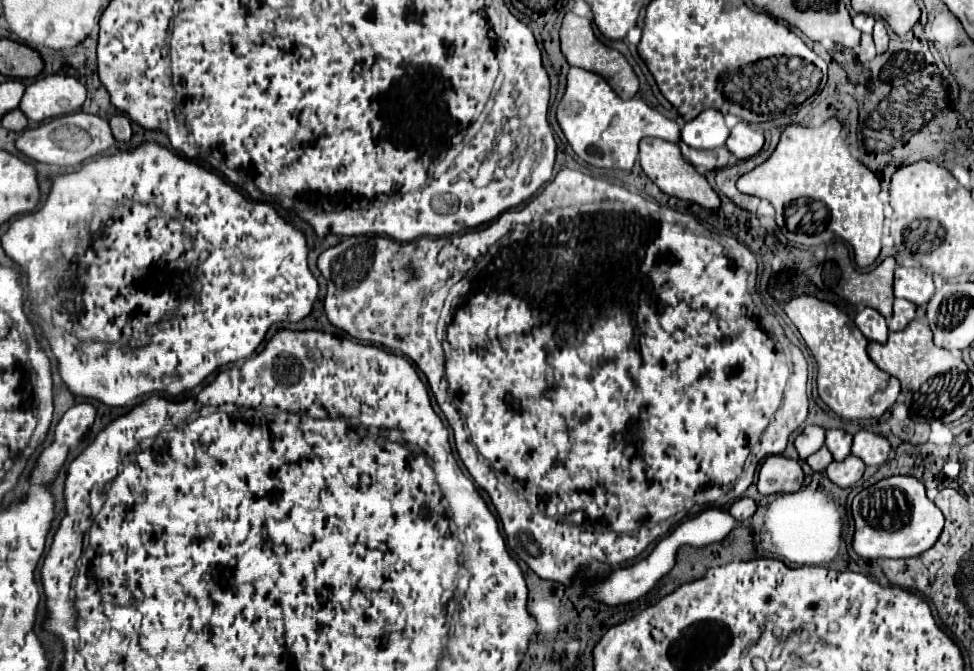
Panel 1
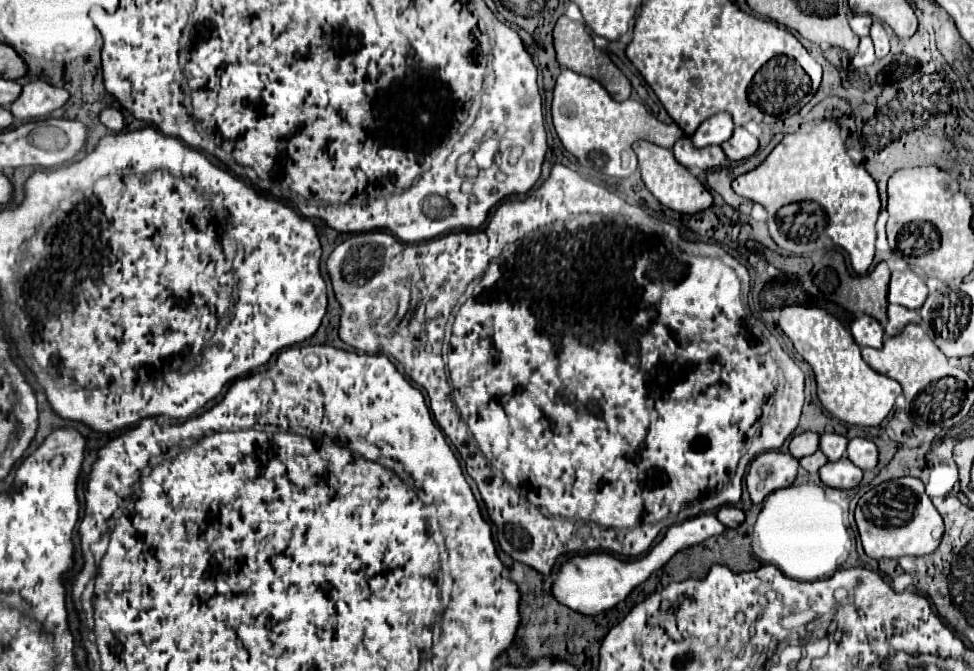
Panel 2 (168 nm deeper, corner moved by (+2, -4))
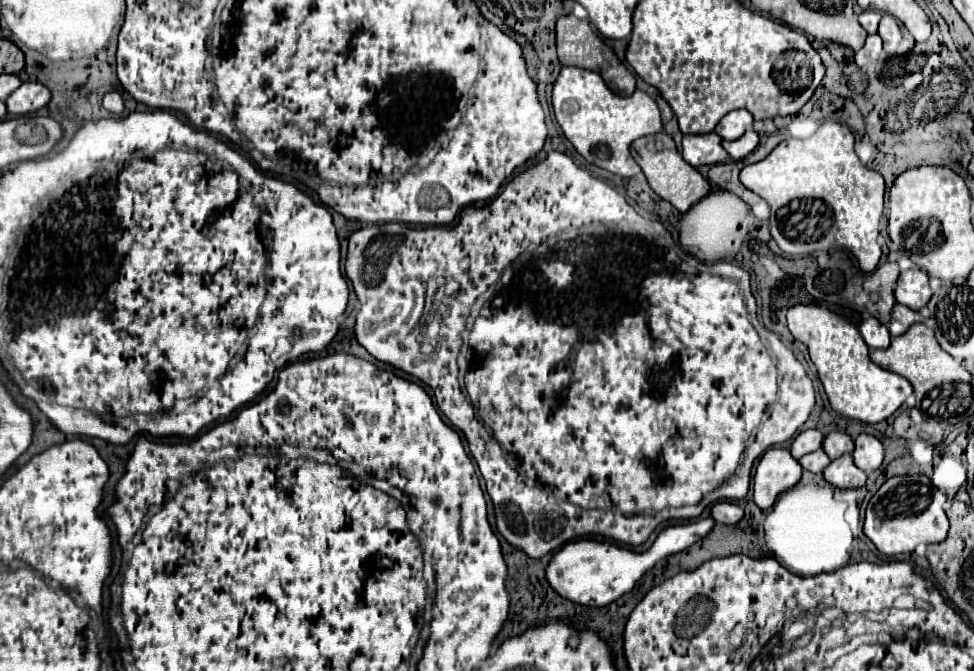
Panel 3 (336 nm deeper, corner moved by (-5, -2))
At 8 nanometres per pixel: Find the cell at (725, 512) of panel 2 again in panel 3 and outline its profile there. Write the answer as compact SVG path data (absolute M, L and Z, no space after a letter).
M717 502L711 508L711 518L719 524L737 524L743 518L743 508L733 502Z

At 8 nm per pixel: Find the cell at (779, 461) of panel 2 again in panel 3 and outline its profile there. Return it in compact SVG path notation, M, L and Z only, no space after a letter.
M769 448L757 466L753 478L753 500L759 508L773 506L777 496L801 480L801 464L785 448Z

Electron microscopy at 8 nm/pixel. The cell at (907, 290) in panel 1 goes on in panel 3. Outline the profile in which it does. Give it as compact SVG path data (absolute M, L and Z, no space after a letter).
M905 270L901 272L897 286L895 286L895 300L899 304L905 304L913 310L923 308L931 298L931 288L929 288L929 276L919 270Z

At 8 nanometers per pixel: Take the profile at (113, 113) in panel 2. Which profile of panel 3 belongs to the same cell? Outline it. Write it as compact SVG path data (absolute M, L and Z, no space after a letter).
M109 92L109 94L105 94L105 98L103 98L103 108L109 110L111 114L115 114L115 116L121 116L123 110L125 110L125 106L123 106L123 100L121 100L119 92Z

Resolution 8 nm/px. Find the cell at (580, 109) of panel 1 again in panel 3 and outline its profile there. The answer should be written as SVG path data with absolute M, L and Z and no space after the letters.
M575 66L561 68L555 80L553 112L559 126L563 128L565 138L587 162L623 178L631 178L641 172L639 164L631 156L631 142L641 136L663 132L659 108L647 92L635 90L627 98L617 96L605 86L603 78L597 72Z

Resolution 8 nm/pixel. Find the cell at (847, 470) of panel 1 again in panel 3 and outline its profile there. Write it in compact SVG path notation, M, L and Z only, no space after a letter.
M843 454L841 458L833 460L823 470L823 476L829 484L833 484L837 488L859 488L867 480L867 474L853 464L851 454Z

